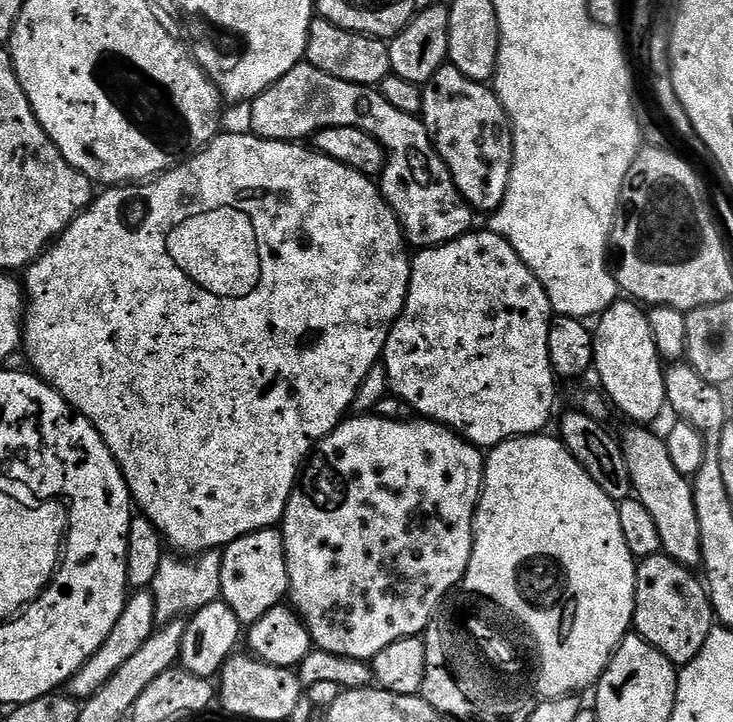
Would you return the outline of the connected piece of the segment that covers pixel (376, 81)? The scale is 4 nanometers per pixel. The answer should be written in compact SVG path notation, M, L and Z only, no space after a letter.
M316 18L312 21L306 60L318 70L351 84L379 86L387 76L392 75L390 50L383 39L339 28L323 18Z

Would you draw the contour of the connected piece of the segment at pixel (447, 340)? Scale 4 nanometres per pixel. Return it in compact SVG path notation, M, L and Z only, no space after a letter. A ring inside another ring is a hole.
M473 230L454 242L419 249L411 257L410 263L412 269L404 309L388 331L388 340L384 343L382 363L386 366L391 395L397 396L410 405L417 417L445 424L481 450L491 450L502 441L515 440L518 436L534 436L543 433L547 429L544 427L552 420L552 407L556 404L556 383L558 383L558 377L552 371L550 362L550 326L554 313L542 282L538 282L538 278L534 278L526 262L518 258L514 246L510 246L510 242L503 240L499 232Z

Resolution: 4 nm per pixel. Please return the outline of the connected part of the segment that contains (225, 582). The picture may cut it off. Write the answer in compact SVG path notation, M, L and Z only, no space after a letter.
M263 528L251 532L229 544L222 553L220 595L226 606L238 614L241 625L256 624L258 618L270 614L270 610L285 603L289 591L283 531Z

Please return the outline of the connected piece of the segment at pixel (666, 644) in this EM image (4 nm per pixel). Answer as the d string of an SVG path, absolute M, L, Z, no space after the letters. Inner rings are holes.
M663 554L643 557L636 566L636 609L632 615L635 635L653 644L677 666L688 664L700 653L714 627L708 589L696 574L693 569Z

